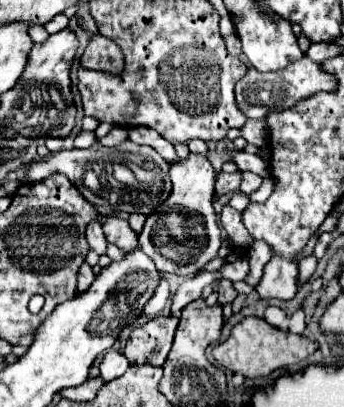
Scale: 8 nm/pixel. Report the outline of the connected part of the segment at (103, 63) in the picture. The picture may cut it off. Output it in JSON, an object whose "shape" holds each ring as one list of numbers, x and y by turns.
{"shape":[[96,33,90,37,90,43,86,45,84,55,80,57,80,65,88,69,120,73,124,69,124,57,108,37]]}

